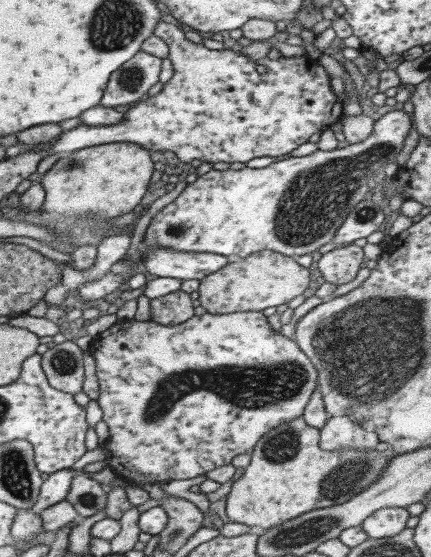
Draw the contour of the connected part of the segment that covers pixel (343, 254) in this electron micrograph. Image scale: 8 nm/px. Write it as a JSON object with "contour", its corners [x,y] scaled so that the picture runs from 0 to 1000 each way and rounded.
{"contour":[[[810,438],[752,452],[735,467],[735,485],[752,506],[800,510],[821,499],[842,478],[847,463],[838,443]]]}

